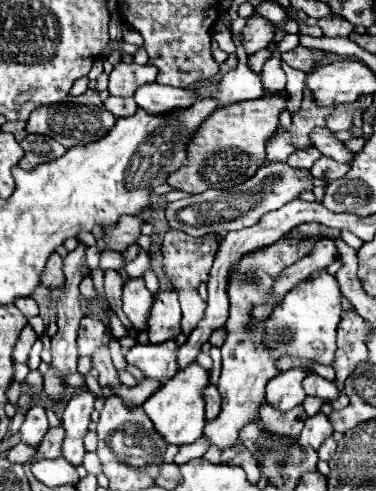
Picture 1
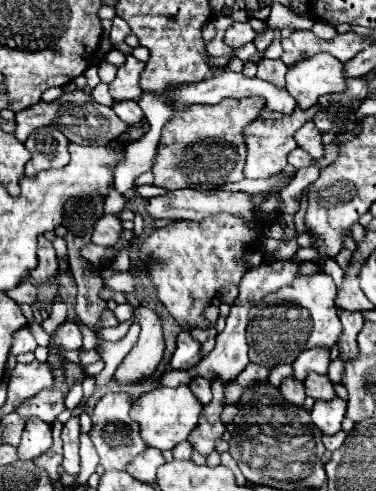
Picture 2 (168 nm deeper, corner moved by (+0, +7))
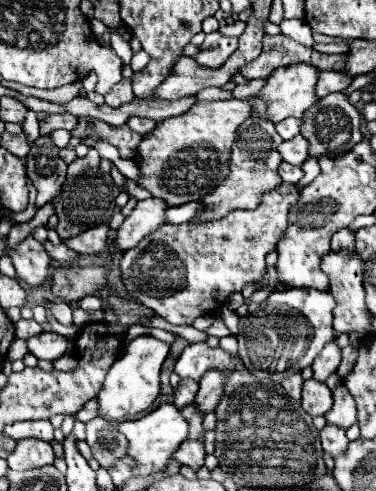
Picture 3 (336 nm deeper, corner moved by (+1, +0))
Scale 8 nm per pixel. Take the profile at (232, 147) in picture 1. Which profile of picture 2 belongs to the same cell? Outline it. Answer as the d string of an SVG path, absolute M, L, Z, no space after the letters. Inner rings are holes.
M252 96L246 100L222 100L218 104L190 104L188 108L176 112L172 120L162 128L158 142L158 154L152 166L154 184L164 190L196 188L212 190L224 182L238 182L244 178L246 146L242 128L256 120L262 112L262 98Z

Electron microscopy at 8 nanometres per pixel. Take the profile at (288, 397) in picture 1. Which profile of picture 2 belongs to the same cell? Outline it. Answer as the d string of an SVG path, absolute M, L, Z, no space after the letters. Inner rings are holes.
M310 348L298 356L298 360L292 364L294 366L294 376L298 380L304 380L310 372L316 374L326 374L330 364L330 350L328 348Z

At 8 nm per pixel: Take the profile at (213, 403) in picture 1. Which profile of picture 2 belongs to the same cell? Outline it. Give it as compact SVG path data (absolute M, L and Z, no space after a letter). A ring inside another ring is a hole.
M194 376L192 380L190 380L190 390L192 390L192 394L202 402L202 404L208 404L210 400L212 400L212 392L210 392L210 382L206 380L206 378L202 378L202 376Z

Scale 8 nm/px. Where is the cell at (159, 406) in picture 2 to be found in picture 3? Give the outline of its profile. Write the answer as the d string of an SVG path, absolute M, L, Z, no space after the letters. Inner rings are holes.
M161 403L155 411L143 415L139 419L121 421L119 429L129 439L129 457L133 457L137 461L135 475L149 475L155 469L167 467L173 451L177 451L177 447L187 439L189 423L181 415L181 409L177 409L173 403Z

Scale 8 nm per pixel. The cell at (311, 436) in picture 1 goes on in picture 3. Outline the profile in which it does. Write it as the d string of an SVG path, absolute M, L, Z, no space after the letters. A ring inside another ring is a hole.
M339 385L333 391L333 399L335 399L335 403L333 403L331 411L325 413L327 425L337 425L341 429L349 429L357 421L357 415L355 415L357 409L355 409L355 401L353 401L351 393L343 385Z

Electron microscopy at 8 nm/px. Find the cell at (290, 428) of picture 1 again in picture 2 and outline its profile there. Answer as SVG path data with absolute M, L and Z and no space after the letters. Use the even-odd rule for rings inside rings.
M288 376L288 378L282 380L282 384L280 384L280 394L282 394L286 400L294 402L294 404L302 404L304 398L306 398L306 394L304 394L304 384L302 384L298 378L294 378L294 376Z

